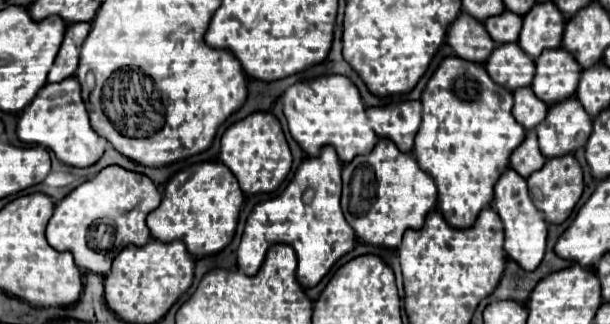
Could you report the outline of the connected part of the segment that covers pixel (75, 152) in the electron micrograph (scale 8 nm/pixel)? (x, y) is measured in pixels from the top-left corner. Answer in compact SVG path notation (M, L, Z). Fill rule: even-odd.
M67 77L59 83L47 83L23 109L17 123L17 135L23 143L51 149L59 161L73 167L89 167L97 163L107 147L107 139L97 135L89 125L89 115L81 99L81 87L75 77Z

